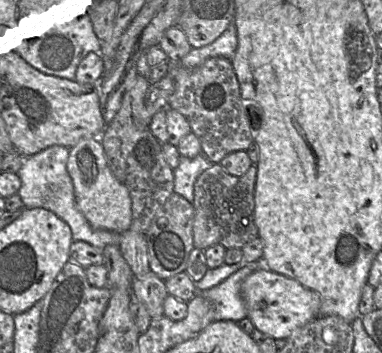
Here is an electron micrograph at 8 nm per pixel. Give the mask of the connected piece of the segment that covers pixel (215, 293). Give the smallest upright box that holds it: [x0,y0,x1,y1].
[199,260,266,322]

